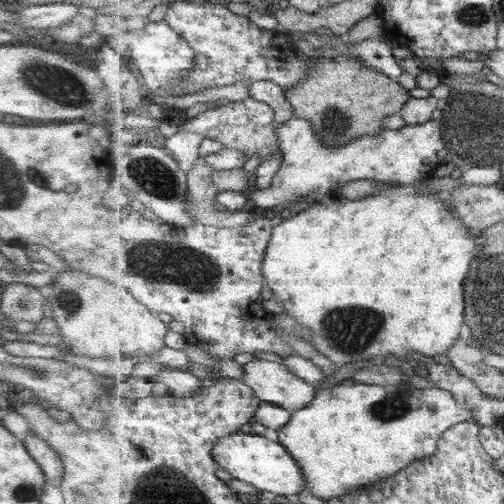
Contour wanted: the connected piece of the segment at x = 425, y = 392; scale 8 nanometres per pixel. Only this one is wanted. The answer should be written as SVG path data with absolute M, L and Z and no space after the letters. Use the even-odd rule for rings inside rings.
M342 382L340 385L335 385L331 388L319 388L315 400L309 404L307 408L292 413L292 420L289 421L283 428L280 428L278 433L278 441L294 456L294 459L299 462L299 467L303 469L303 477L307 476L307 488L317 498L323 500L331 500L338 496L349 494L350 492L357 492L364 488L371 487L382 480L389 479L395 474L403 471L409 464L416 460L431 456L438 450L438 442L441 440L443 434L449 431L451 427L456 424L473 421L474 414L469 410L467 404L455 400L451 392L443 390L441 387L431 388L415 388L412 385L401 386L377 386L373 384L359 384L355 382Z

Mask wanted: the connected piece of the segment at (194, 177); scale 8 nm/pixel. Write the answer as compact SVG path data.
M202 157L197 158L188 174L187 212L197 223L221 228L237 228L252 223L257 211L248 209L242 212L227 213L216 205L216 194L220 191L213 182L215 172Z

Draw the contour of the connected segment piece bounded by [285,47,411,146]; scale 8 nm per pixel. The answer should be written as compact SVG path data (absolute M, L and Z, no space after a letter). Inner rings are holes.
M326 47L321 49L318 66L316 63L310 78L301 80L293 88L285 89L285 98L288 98L293 106L295 116L310 120L315 132L323 138L325 145L337 146L365 136L377 136L384 129L386 116L399 114L411 98L411 94L396 79L377 72L374 68L369 68L357 56L347 56L336 52L333 48Z

